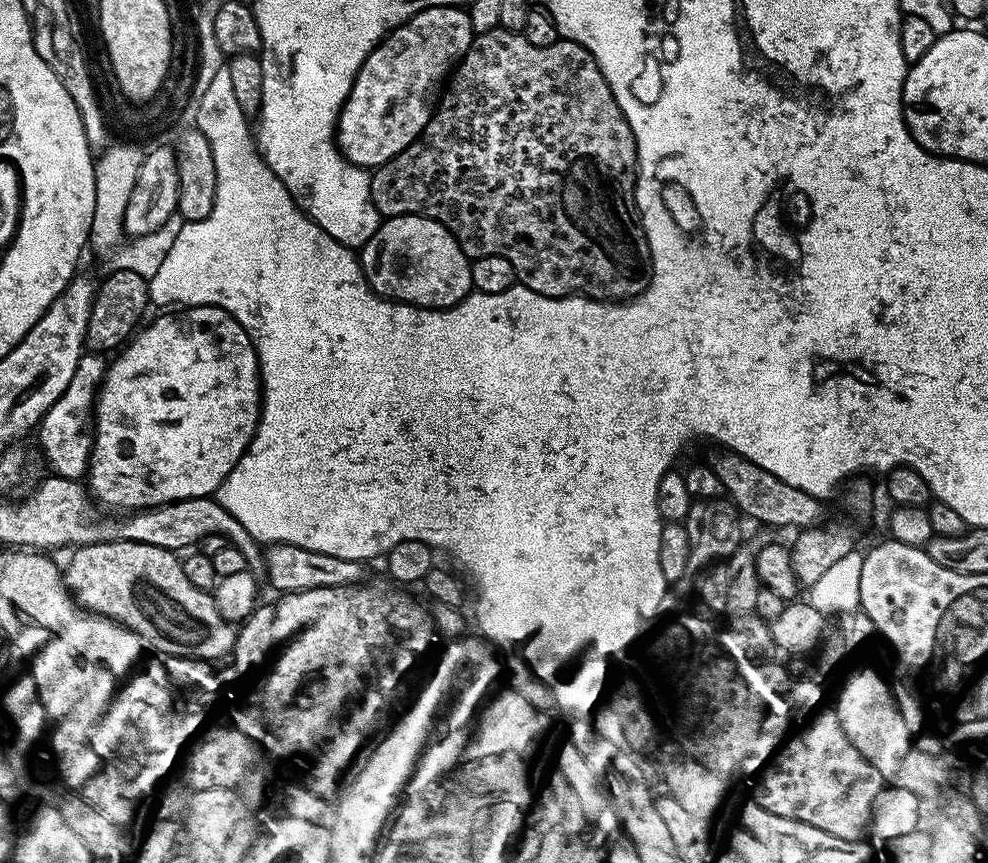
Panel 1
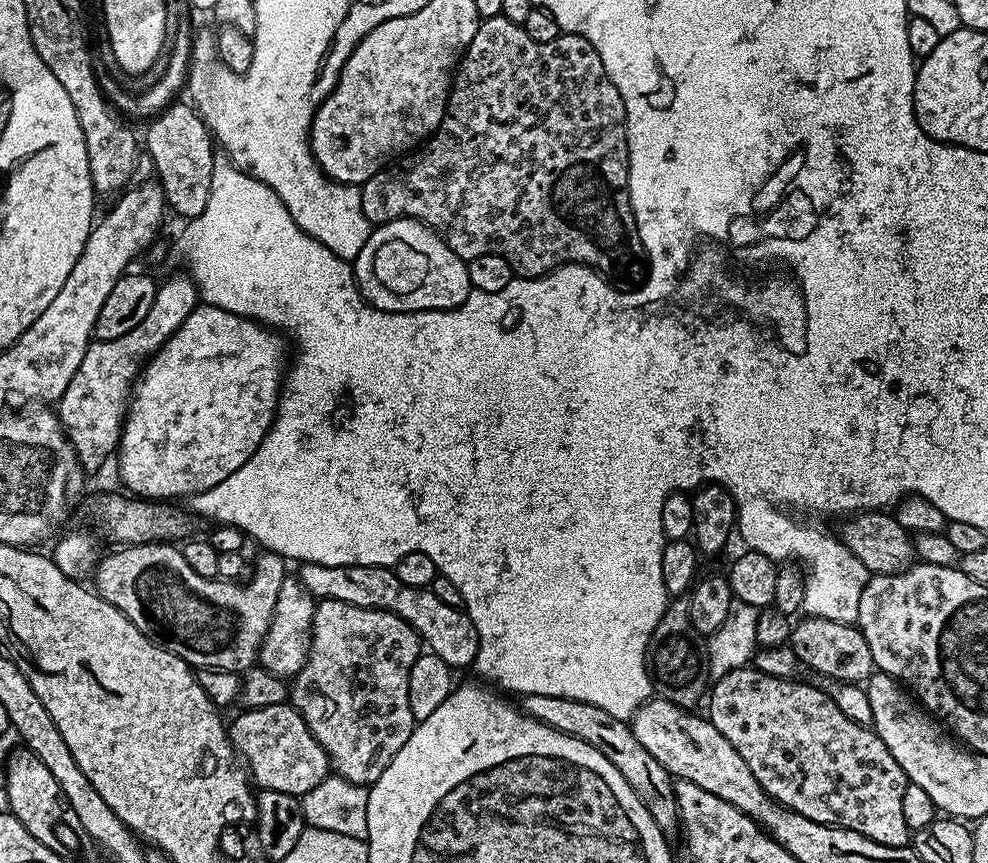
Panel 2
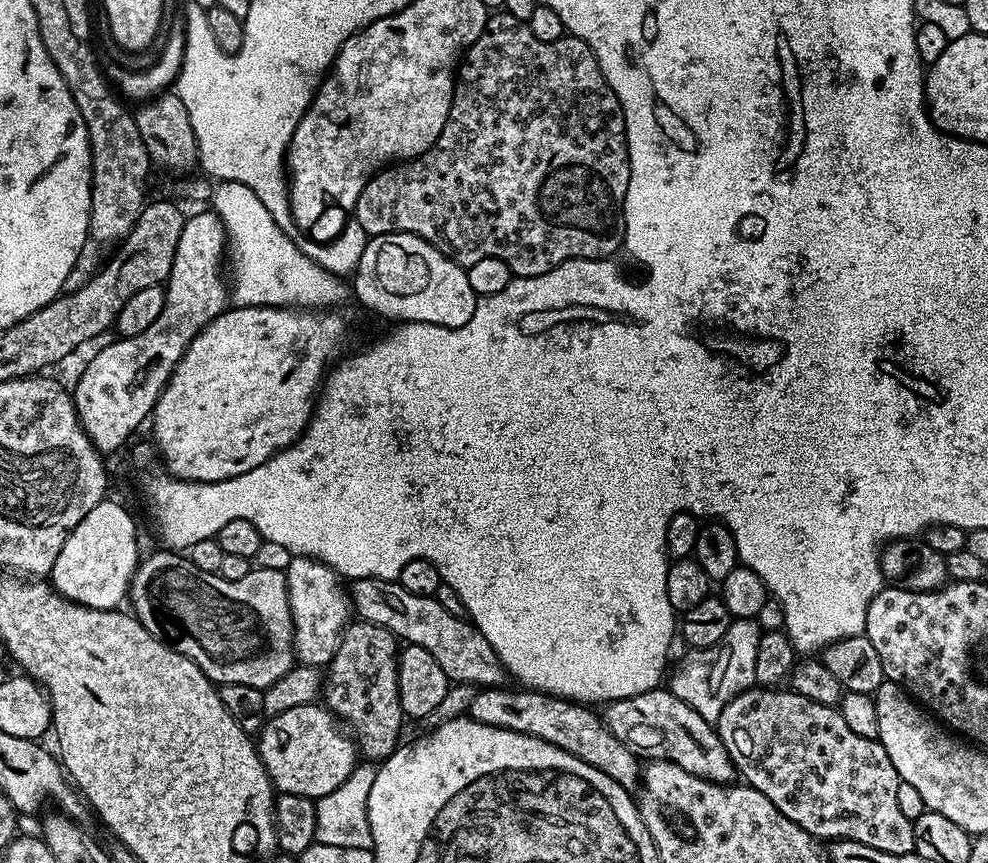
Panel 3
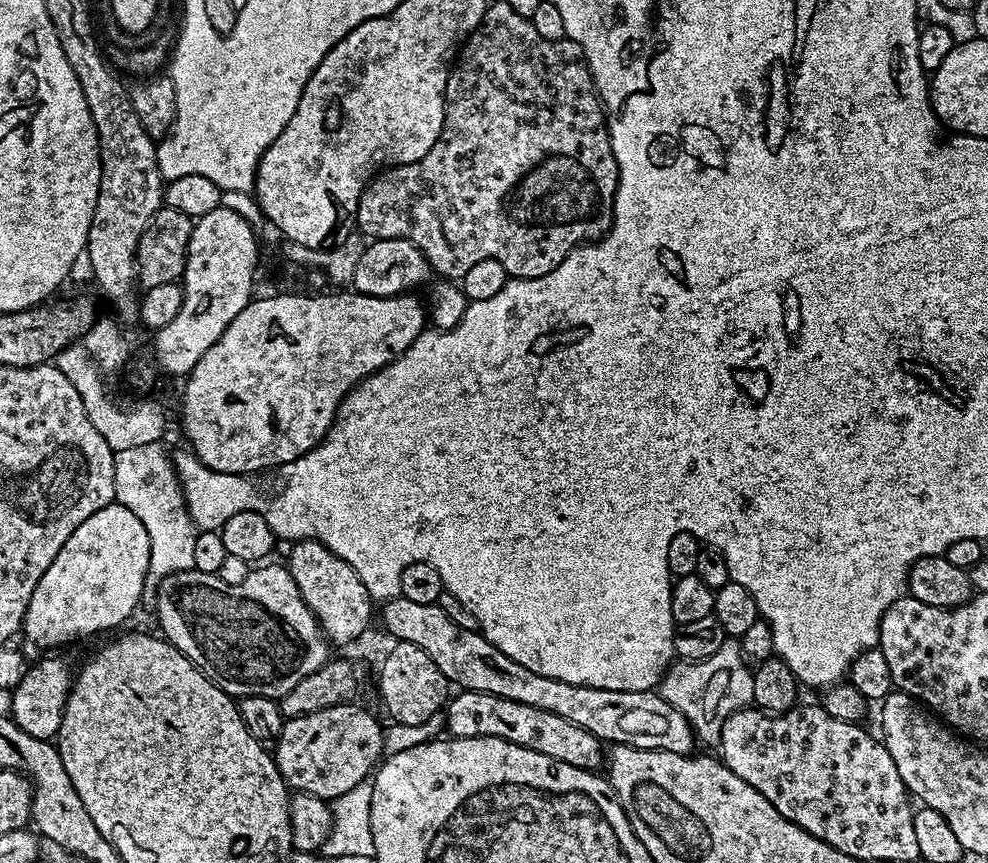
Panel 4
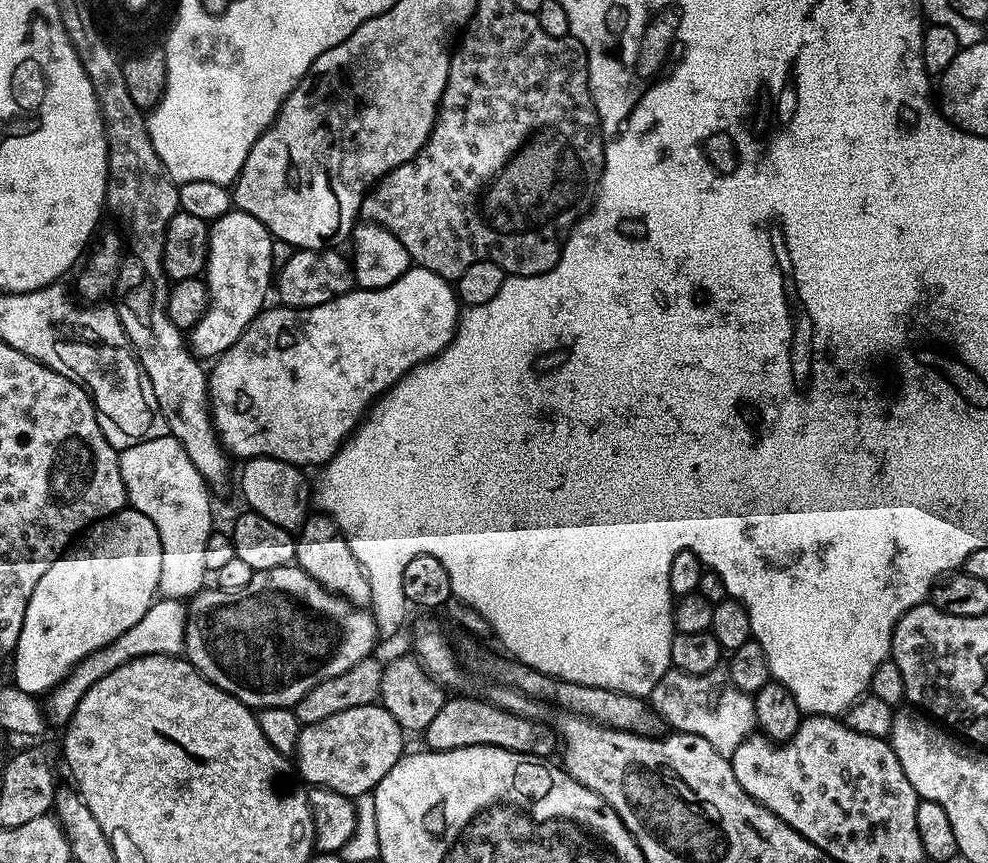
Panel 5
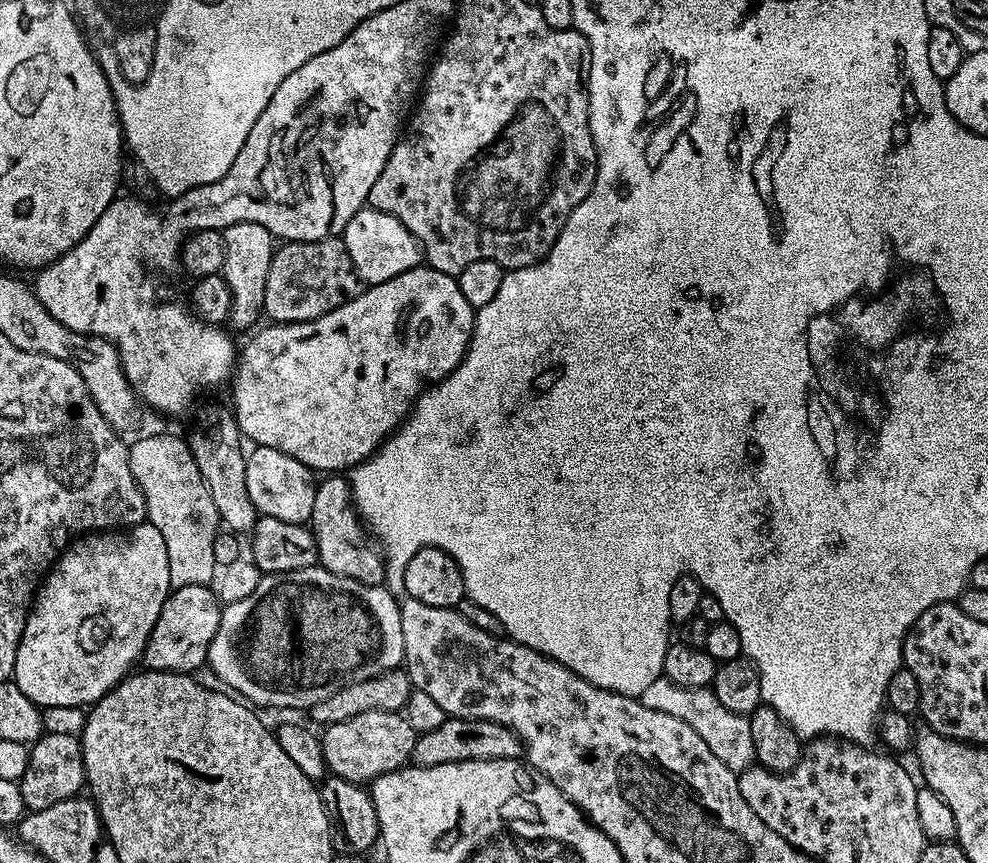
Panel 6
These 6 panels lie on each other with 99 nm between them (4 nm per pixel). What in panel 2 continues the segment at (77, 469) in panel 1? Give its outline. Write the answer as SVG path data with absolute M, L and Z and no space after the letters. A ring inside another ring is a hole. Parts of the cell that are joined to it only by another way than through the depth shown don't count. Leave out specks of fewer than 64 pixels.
M183 275L157 287L156 301L154 306L150 306L150 314L146 314L146 318L142 318L142 322L134 326L130 334L122 334L122 338L113 340L93 339L86 354L82 354L78 370L74 370L74 378L70 378L70 386L66 386L60 395L60 424L85 473L92 474L111 456L113 459L120 444L120 431L124 428L124 418L130 407L130 393L138 373L198 306L196 284L191 275Z

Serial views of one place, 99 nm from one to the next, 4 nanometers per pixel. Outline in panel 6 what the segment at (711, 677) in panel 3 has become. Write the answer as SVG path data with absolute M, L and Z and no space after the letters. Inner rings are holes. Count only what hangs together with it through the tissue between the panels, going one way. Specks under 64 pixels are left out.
M661 674L654 682L650 682L650 686L646 686L646 690L642 690L639 699L642 706L650 706L650 710L662 710L662 714L674 714L674 718L682 718L682 722L686 722L686 726L696 731L698 738L702 738L702 742L706 742L706 746L714 750L714 758L721 760L732 772L739 774L745 768L753 767L756 756L750 736L749 717L734 714L734 710L722 706L711 687L678 686Z

